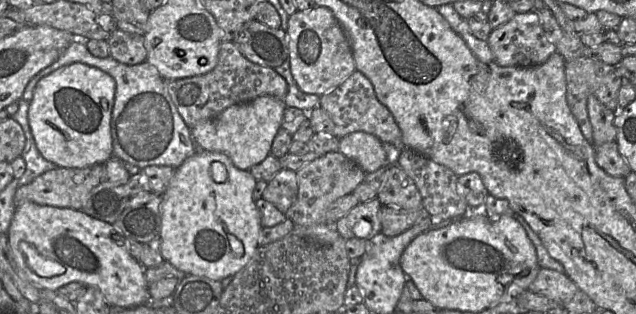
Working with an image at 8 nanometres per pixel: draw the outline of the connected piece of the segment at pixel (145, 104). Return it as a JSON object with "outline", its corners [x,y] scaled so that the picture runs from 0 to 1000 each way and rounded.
{"outline":[[[115,115],[116,127],[93,185],[49,248],[35,315],[44,325],[55,268],[88,220],[118,197],[132,201],[170,232],[181,255],[181,318],[175,373],[178,497],[220,538],[239,525],[278,535],[307,487],[299,408],[281,363],[245,213],[231,194],[215,207],[198,207],[175,178],[149,182],[134,143],[138,121]]]}

